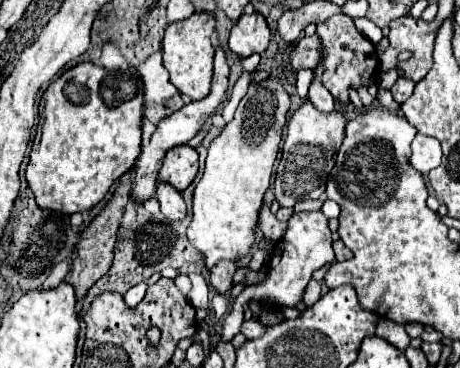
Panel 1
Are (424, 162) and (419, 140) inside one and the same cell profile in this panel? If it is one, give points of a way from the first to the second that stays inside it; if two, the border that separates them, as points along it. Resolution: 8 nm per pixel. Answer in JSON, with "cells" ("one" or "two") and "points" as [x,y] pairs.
{"cells":"one","points":[[417,151]]}

